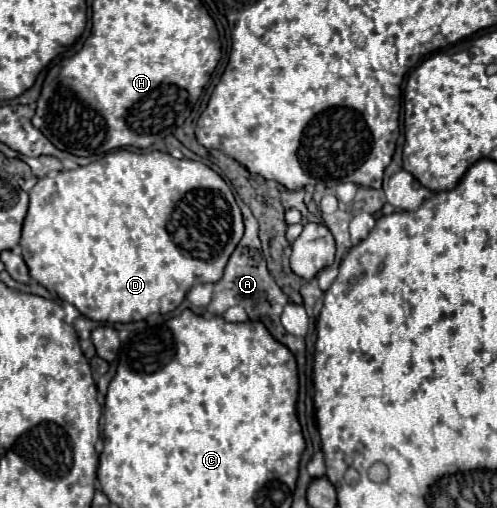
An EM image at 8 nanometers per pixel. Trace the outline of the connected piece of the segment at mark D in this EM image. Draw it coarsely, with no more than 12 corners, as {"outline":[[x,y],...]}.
{"outline":[[203,162],[29,192],[23,260],[93,322],[173,312],[243,236]]}

